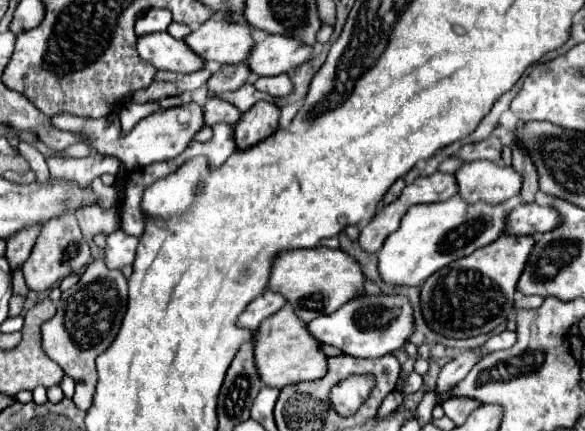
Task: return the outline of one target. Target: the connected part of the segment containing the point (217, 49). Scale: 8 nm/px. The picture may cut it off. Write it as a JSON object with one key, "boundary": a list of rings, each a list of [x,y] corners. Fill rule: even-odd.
{"boundary":[[[210,18],[186,38],[186,44],[210,64],[240,64],[254,48],[252,30],[246,22],[238,24]]]}

